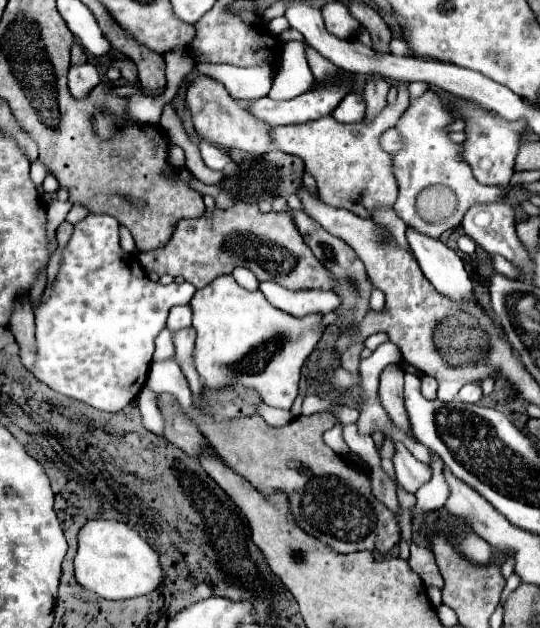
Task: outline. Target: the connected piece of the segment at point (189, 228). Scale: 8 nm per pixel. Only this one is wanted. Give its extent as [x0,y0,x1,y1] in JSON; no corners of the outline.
[139,203,333,291]

